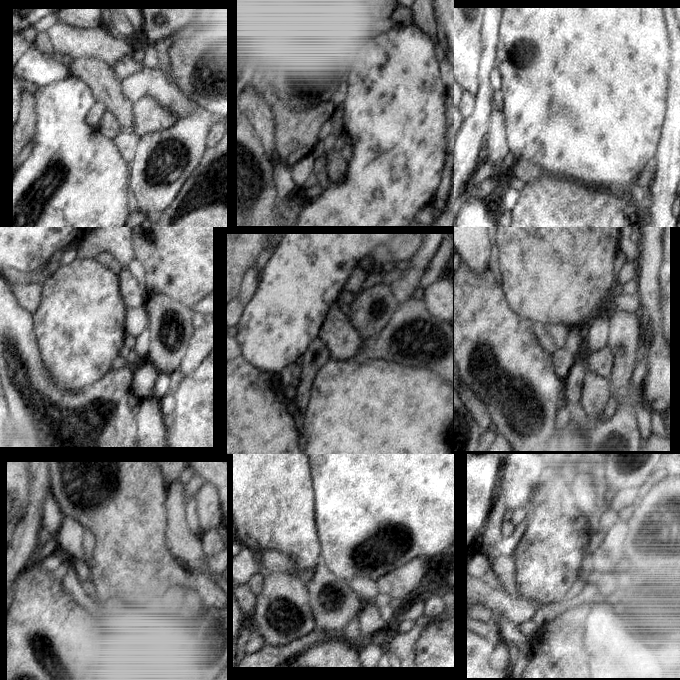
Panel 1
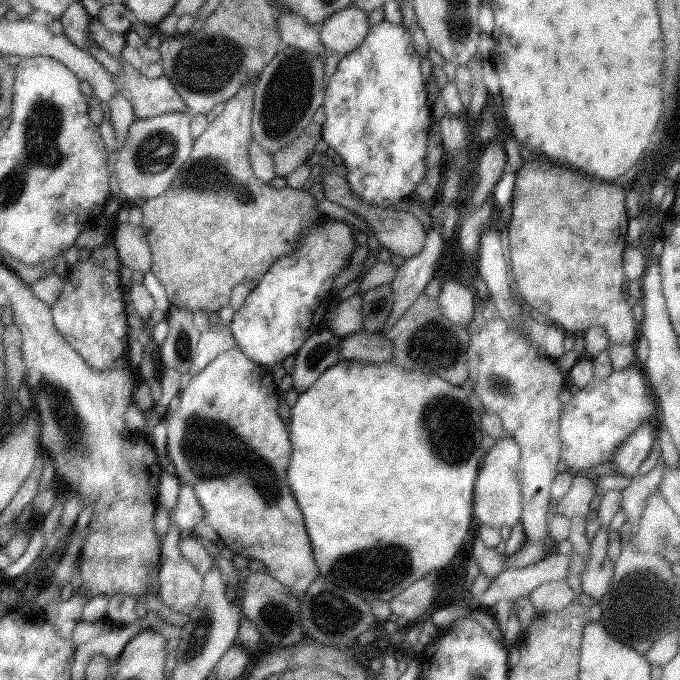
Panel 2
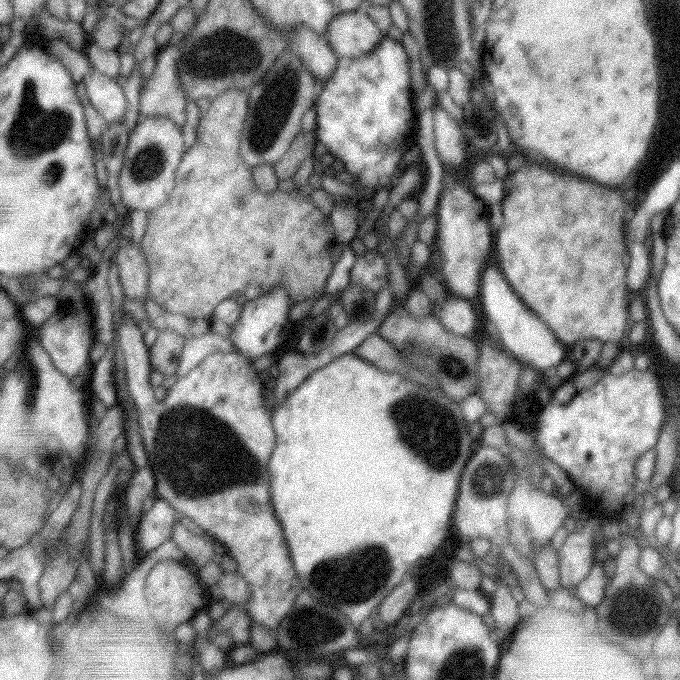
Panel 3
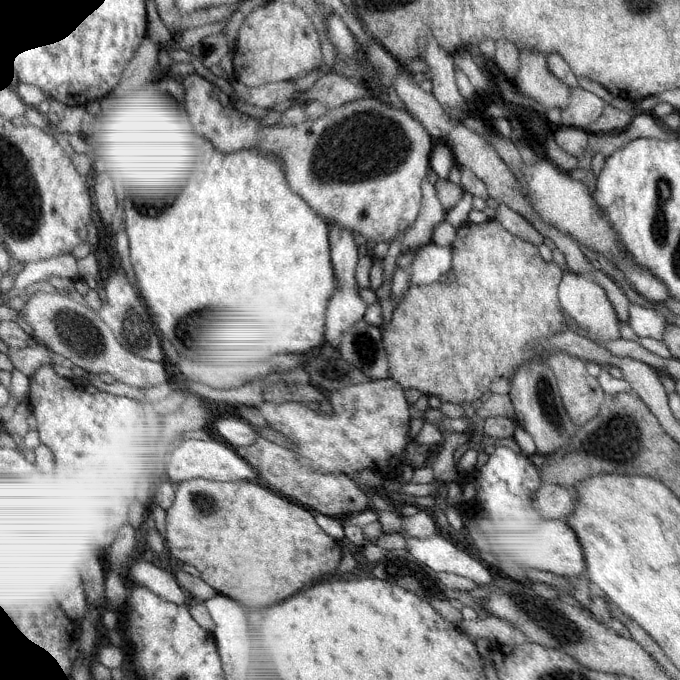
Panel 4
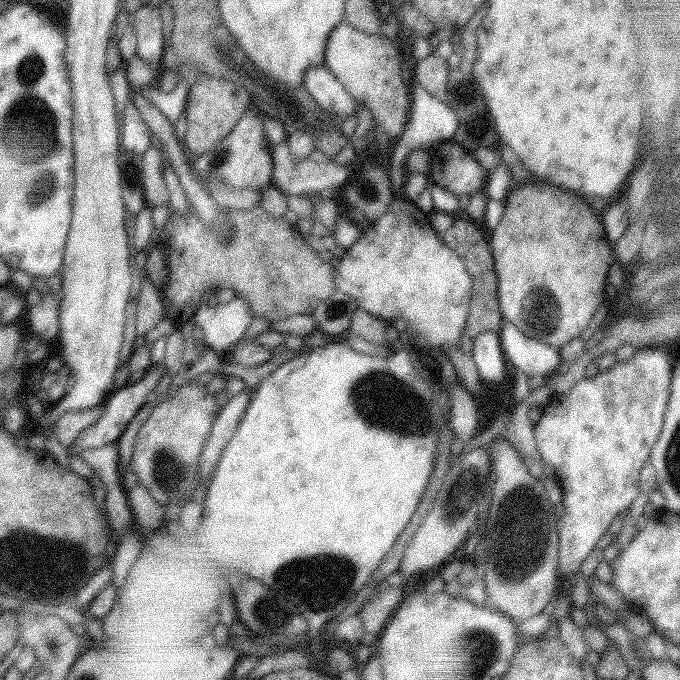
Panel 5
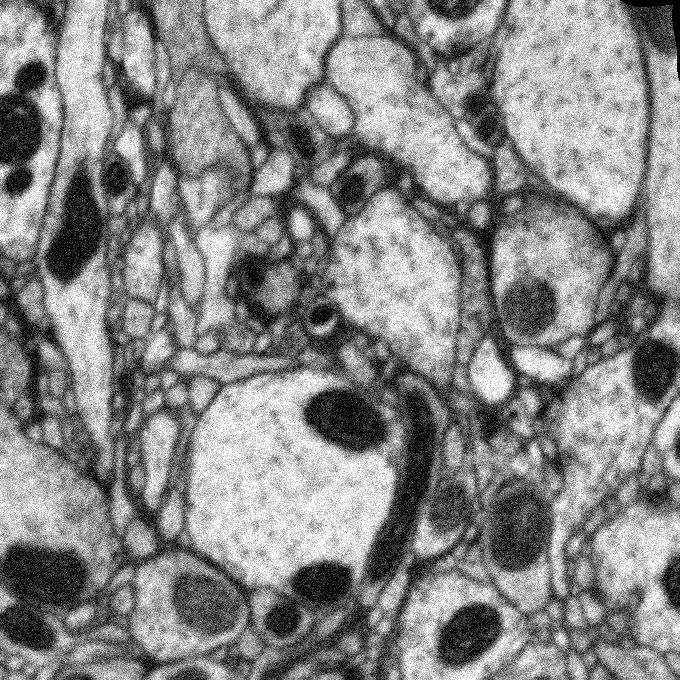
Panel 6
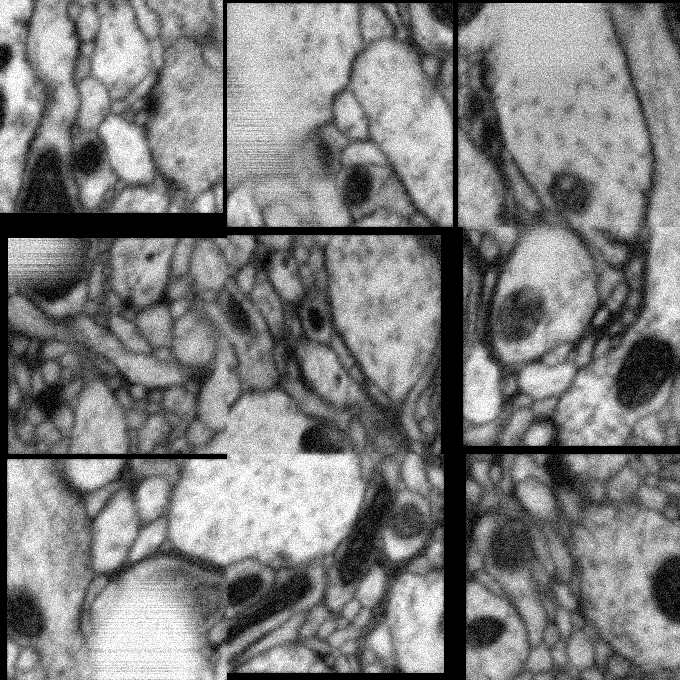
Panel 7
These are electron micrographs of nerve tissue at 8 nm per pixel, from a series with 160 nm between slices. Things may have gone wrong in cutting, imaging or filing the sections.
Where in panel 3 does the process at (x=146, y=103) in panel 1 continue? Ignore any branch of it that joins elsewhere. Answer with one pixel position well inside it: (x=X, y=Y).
(x=163, y=96)

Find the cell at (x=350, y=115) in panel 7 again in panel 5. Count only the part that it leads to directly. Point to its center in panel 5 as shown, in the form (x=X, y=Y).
(x=333, y=98)

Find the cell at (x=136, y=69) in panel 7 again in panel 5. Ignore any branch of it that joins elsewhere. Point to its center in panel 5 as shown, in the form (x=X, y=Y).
(x=148, y=24)

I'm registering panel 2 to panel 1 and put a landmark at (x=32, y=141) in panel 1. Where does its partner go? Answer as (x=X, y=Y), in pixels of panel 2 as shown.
(x=24, y=118)

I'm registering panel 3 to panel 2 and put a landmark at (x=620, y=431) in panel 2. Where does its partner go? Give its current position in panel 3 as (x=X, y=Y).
(x=620, y=443)

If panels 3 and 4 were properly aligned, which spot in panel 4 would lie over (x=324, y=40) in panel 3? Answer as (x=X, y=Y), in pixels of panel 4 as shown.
(x=582, y=523)

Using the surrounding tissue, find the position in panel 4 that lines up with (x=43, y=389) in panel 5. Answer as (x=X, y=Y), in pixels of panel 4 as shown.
(x=522, y=106)

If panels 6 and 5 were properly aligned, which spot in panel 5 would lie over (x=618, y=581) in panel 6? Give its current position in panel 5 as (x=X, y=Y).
(x=616, y=587)

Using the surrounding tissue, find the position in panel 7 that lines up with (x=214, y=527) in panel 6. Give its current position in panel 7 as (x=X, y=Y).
(x=223, y=522)

